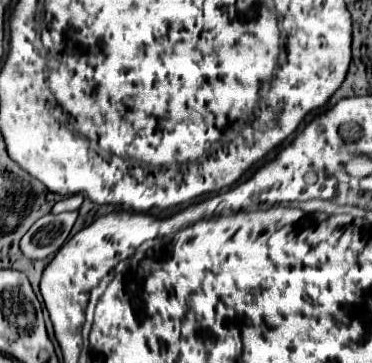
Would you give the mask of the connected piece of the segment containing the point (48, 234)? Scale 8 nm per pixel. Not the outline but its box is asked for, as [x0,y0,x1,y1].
[20,213,78,259]

